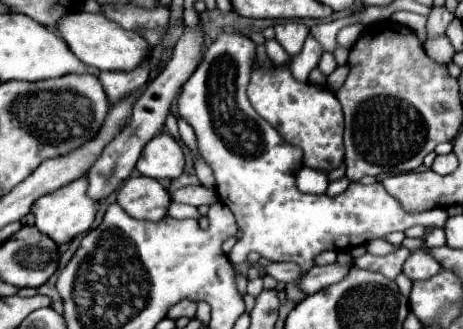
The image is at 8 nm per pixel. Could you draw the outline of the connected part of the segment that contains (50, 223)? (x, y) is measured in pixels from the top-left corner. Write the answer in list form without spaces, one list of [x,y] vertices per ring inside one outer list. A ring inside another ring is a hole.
[[[76,179],[60,189],[56,189],[54,193],[48,193],[44,197],[40,197],[34,205],[32,205],[32,213],[34,213],[34,227],[50,237],[56,245],[66,245],[70,243],[78,233],[86,233],[92,227],[94,215],[96,215],[96,201],[92,201],[86,195],[86,187],[88,181],[86,179]]]

